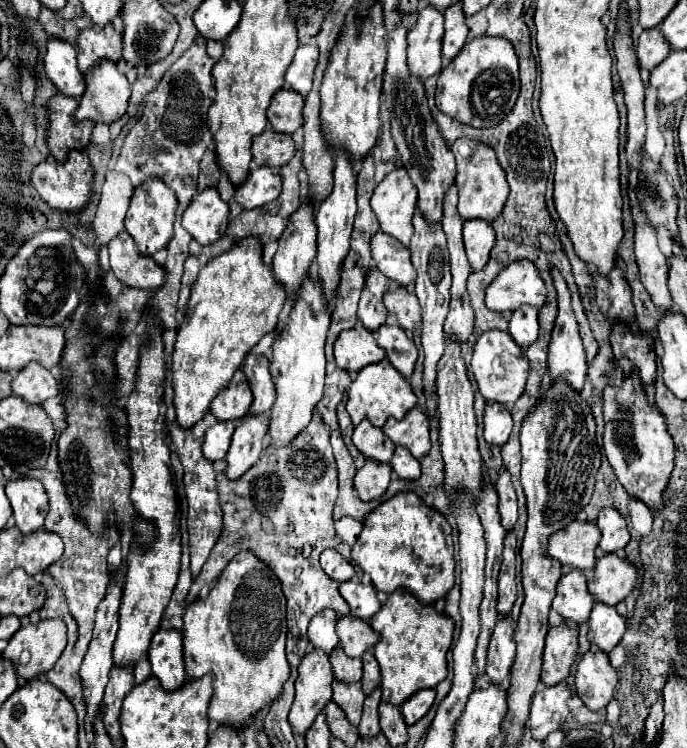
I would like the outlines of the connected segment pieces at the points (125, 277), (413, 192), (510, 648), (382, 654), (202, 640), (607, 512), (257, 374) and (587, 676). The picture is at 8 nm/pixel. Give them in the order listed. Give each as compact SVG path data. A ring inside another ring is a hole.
M123 231L107 243L111 271L127 287L159 289L165 283L165 271L151 259L137 253L133 239Z
M405 167L393 169L377 185L371 197L371 209L377 215L379 229L399 243L409 247L413 235L413 213L417 207L417 189L407 175Z
M497 619L497 625L489 641L487 667L485 667L487 677L495 685L501 685L509 677L509 671L511 671L511 663L515 657L515 641L511 641L513 631L515 629L513 629L511 619Z
M395 591L373 617L371 627L381 635L381 641L375 645L375 659L381 671L381 699L395 707L401 705L405 723L413 725L431 709L435 701L435 687L447 677L445 657L453 641L455 625L447 619L447 615L437 613L433 605L419 603L409 591Z
M239 551L223 569L209 595L187 605L183 621L185 673L189 675L189 679L199 679L207 673L213 677L215 693L207 711L209 721L233 727L235 731L253 723L253 717L281 695L283 683L289 677L289 663L285 659L285 599L279 581L275 579L275 575L271 575L271 569L265 563L259 563L259 559L251 555L251 551Z
M613 507L601 509L599 519L597 519L597 527L601 529L599 547L603 549L603 553L615 553L629 543L627 523L619 513L613 511Z
M247 355L243 373L253 393L249 415L267 415L267 411L271 409L271 403L275 401L275 385L271 383L269 361L261 355Z
M587 651L575 671L575 691L587 709L605 709L613 699L619 683L617 671L611 667L609 657L603 651Z

